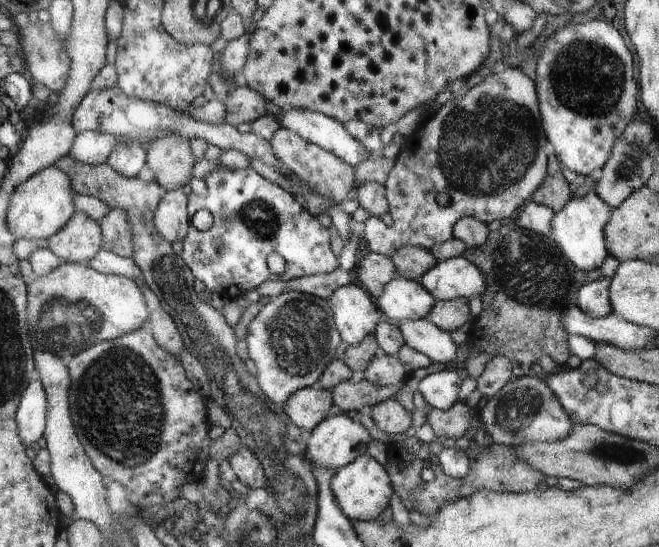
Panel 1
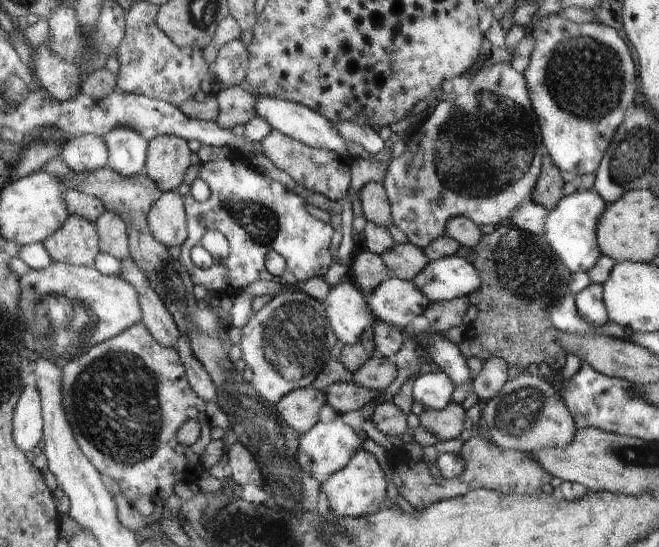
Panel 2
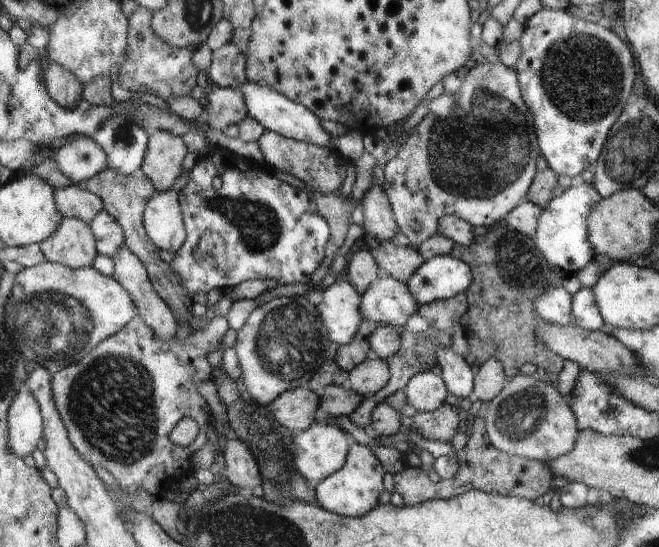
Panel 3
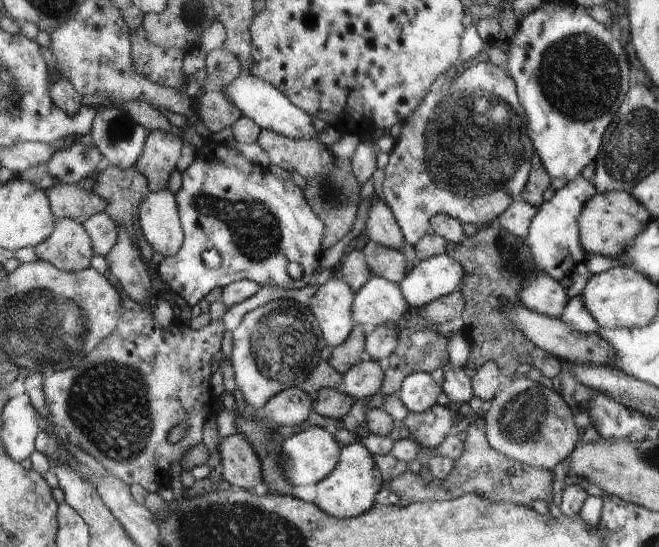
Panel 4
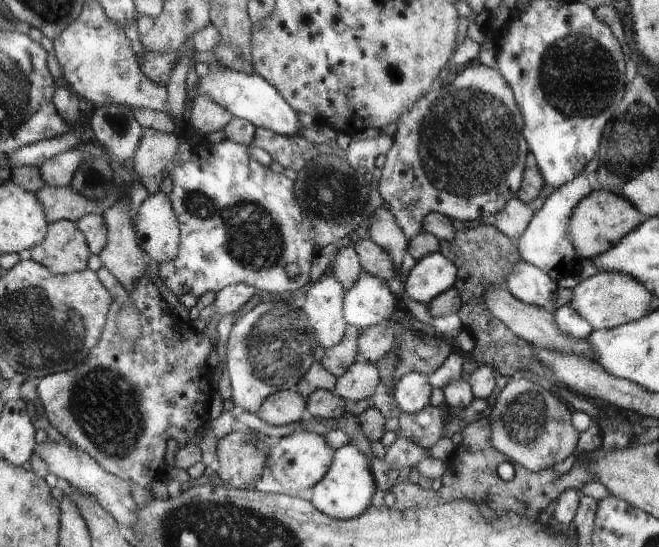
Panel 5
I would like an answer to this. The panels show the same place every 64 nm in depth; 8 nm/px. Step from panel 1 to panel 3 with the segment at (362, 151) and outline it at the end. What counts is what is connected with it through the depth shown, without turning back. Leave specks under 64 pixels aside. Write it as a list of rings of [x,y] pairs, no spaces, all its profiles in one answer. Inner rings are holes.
[[[248,80],[239,90],[242,92],[242,96],[244,96],[244,104],[246,104],[248,115],[254,120],[258,120],[264,128],[290,139],[306,142],[306,144],[334,148],[332,142],[335,139],[328,134],[325,128],[322,128],[322,120],[303,104],[298,104],[288,97],[282,96],[282,94],[272,90],[272,88],[264,88],[264,86],[254,84],[254,82]]]

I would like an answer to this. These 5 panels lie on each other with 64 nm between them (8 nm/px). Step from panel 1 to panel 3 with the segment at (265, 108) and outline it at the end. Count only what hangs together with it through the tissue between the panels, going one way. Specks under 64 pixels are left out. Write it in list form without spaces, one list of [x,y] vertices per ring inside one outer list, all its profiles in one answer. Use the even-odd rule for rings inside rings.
[[[212,86],[212,90],[206,94],[203,102],[208,112],[206,123],[212,130],[224,130],[248,116],[244,96],[239,88]]]

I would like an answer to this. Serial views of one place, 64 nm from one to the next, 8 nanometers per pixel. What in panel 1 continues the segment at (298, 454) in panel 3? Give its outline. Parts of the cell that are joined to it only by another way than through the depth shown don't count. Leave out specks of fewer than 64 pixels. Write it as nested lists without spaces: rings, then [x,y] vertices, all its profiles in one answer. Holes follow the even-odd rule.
[[[345,413],[326,417],[314,430],[305,435],[306,459],[316,468],[346,467],[366,453],[369,443],[373,440],[367,428],[360,422],[354,422]]]

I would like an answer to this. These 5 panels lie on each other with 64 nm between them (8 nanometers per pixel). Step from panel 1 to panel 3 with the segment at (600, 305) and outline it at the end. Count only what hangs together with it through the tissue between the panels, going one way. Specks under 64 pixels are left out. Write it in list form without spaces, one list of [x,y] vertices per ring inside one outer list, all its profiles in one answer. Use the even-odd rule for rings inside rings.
[[[582,287],[573,296],[572,318],[576,322],[576,327],[590,331],[600,331],[607,328],[593,287]]]

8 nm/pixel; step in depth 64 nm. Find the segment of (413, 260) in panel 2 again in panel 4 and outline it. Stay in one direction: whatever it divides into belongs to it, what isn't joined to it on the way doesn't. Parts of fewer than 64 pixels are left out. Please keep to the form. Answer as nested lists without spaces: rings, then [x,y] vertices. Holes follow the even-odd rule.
[[[369,241],[361,251],[372,274],[396,283],[406,278],[407,263],[402,251],[386,248],[377,241]]]

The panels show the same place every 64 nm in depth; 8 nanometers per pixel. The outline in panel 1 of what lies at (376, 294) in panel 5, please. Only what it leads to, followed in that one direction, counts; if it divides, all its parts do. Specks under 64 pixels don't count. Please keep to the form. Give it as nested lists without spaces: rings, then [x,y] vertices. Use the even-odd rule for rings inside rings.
[[[394,277],[394,280],[384,287],[376,304],[390,321],[397,324],[402,320],[416,320],[427,318],[432,307],[438,301],[419,281],[412,281],[404,277]]]

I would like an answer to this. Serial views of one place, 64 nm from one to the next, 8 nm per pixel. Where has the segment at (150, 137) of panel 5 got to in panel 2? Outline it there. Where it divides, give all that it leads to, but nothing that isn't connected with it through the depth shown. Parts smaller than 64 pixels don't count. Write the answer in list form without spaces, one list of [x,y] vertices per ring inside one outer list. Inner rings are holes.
[[[176,135],[155,136],[147,144],[146,174],[164,193],[178,190],[182,176],[190,164],[190,150],[183,137]]]

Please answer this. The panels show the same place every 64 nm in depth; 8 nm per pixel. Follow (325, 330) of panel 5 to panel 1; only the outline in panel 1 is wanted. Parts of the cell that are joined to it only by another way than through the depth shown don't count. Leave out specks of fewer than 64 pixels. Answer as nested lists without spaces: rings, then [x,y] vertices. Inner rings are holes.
[[[356,281],[337,288],[328,298],[328,304],[335,313],[334,322],[341,340],[349,345],[360,344],[368,334],[374,335],[379,323],[388,319],[374,308],[372,298],[356,286]]]

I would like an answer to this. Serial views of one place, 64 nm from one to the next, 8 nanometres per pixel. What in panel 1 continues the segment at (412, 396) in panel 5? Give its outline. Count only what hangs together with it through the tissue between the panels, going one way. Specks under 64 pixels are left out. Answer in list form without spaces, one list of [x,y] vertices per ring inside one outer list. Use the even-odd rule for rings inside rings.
[[[446,368],[421,379],[417,390],[432,409],[450,410],[460,401],[459,391],[464,377],[457,369]]]

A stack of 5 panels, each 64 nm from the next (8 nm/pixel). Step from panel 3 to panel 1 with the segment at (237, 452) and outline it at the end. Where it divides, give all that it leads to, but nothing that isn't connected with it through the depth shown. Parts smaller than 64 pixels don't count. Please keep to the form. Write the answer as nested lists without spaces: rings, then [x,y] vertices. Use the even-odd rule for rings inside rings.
[[[242,445],[236,454],[230,456],[229,462],[236,473],[236,478],[242,484],[250,486],[251,489],[266,486],[266,476],[264,476],[262,464],[248,447]]]

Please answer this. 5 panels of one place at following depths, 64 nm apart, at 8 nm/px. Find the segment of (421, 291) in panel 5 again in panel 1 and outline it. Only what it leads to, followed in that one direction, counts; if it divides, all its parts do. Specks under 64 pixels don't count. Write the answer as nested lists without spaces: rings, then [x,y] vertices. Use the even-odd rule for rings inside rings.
[[[464,257],[438,261],[419,282],[438,302],[458,297],[472,299],[486,290],[482,272]]]

